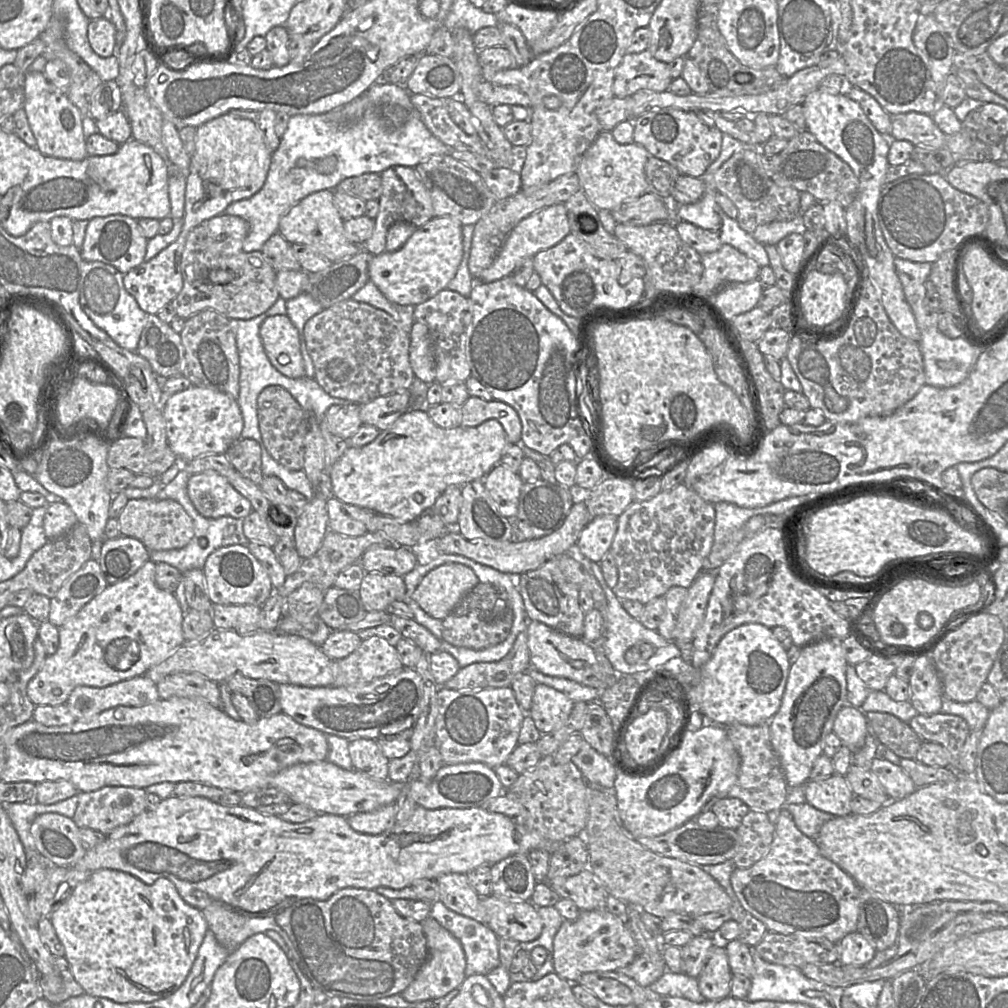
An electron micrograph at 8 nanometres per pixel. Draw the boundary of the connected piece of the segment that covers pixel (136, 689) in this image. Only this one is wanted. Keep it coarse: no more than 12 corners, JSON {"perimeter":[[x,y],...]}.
{"perimeter":[[139,676],[103,688],[77,686],[65,705],[75,721],[158,700]]}

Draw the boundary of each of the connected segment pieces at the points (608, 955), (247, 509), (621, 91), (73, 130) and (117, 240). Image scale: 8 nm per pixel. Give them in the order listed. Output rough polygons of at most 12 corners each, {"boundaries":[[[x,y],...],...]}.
{"boundaries":[[[581,911],[552,945],[553,972],[573,984],[639,955],[622,919]],[[216,472],[192,475],[187,493],[206,518],[243,519],[249,500]],[[648,50],[627,53],[615,71],[614,97],[663,92],[668,63]],[[42,72],[25,73],[25,111],[44,155],[88,157],[83,115]],[[121,214],[88,221],[80,252],[126,274],[148,239]]]}

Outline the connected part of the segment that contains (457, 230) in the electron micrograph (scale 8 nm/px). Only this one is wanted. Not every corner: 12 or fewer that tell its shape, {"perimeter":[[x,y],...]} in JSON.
{"perimeter":[[451,217],[371,258],[369,282],[417,306],[447,289],[463,258]]}

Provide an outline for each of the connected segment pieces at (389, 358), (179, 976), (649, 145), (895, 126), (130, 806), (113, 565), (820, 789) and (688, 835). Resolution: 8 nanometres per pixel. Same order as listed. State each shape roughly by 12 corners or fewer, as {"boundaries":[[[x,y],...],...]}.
{"boundaries":[[[346,300],[307,321],[313,378],[357,405],[415,376],[410,332]],[[107,868],[49,920],[84,993],[177,991],[208,932],[170,880]],[[654,109],[633,121],[633,142],[701,177],[724,133],[694,112]],[[931,115],[892,116],[891,140],[939,149],[946,136]],[[143,788],[79,792],[75,824],[105,835],[149,806]],[[120,535],[103,541],[97,561],[112,585],[135,574],[150,551]],[[845,776],[804,785],[806,802],[833,816],[851,813]],[[690,820],[656,837],[650,851],[697,866],[732,860],[736,830]]]}

